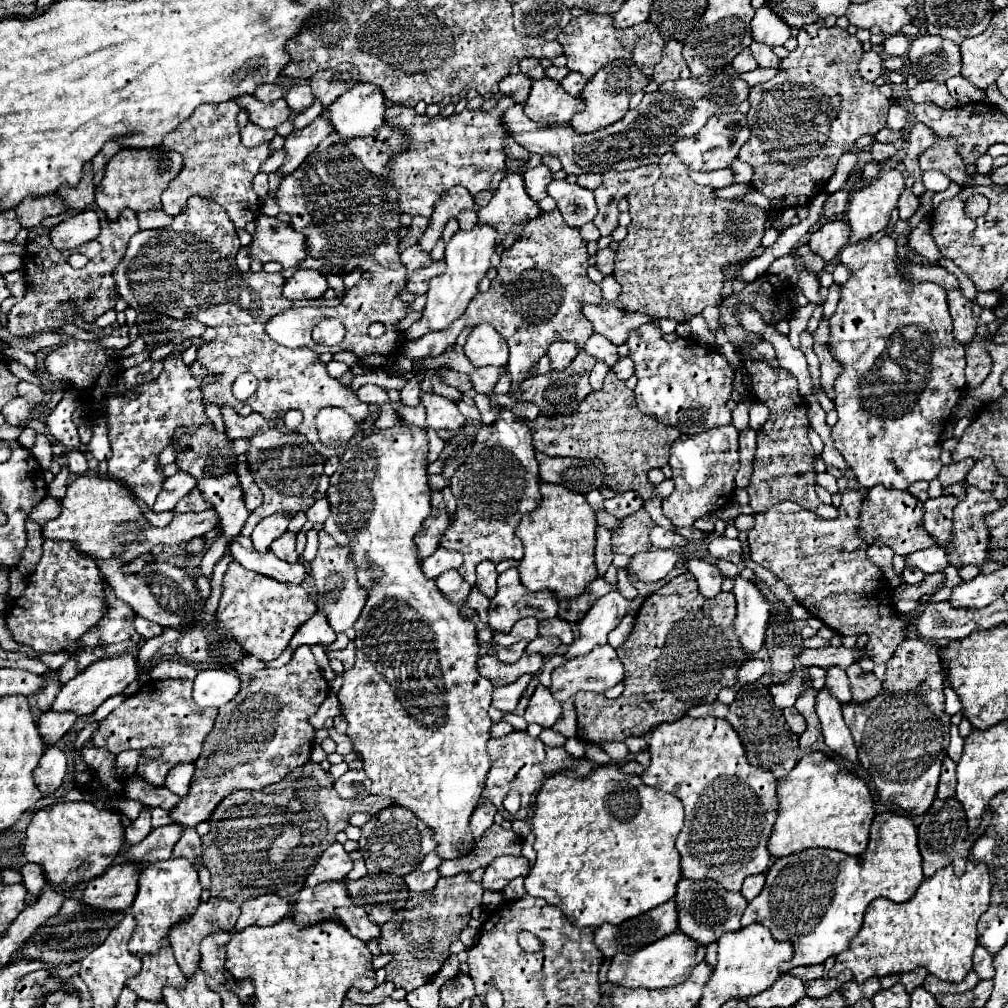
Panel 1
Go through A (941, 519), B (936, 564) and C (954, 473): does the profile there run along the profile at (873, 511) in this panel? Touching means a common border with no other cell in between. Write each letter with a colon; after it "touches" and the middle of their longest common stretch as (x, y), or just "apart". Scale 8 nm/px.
A: touches (924, 526)
B: touches (919, 549)
C: apart

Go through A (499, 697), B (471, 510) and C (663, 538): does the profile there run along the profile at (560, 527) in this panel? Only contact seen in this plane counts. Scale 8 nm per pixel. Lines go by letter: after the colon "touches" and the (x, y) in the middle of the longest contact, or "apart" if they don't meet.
A: apart
B: touches (525, 515)
C: apart

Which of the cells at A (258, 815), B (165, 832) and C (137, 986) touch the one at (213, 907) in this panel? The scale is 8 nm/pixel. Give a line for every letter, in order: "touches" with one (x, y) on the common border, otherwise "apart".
A: touches (227, 900)
B: apart
C: touches (176, 960)

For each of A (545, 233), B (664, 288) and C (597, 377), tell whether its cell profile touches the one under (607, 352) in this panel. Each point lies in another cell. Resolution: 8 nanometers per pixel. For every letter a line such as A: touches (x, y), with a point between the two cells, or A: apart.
A: touches (586, 340)
B: apart
C: touches (604, 363)

